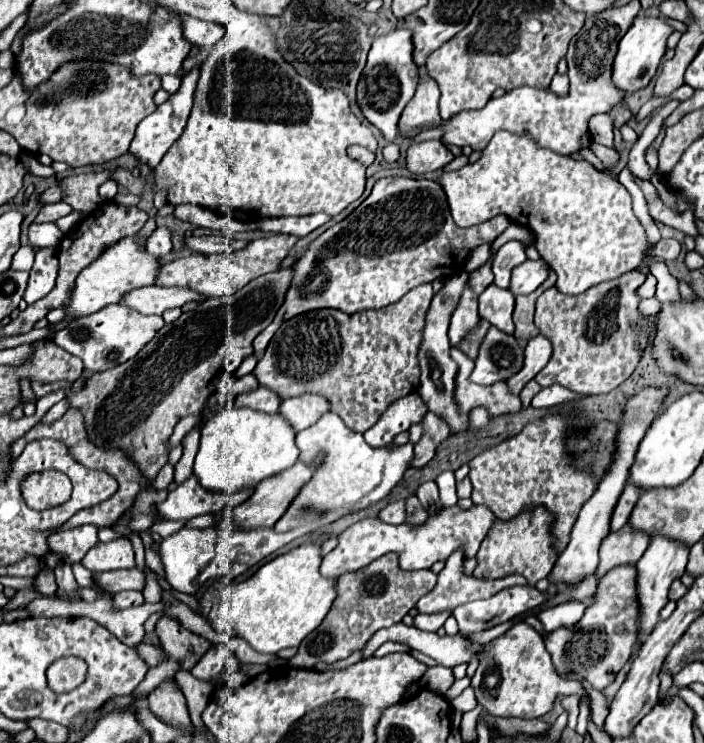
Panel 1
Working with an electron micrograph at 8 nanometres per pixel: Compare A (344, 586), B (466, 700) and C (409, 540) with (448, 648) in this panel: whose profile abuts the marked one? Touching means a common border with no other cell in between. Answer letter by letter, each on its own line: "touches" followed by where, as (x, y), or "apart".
A: touches (380, 629)
B: apart
C: apart

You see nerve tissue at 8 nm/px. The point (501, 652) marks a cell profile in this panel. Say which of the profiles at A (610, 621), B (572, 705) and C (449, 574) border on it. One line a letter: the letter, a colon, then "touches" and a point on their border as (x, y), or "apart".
A: touches (553, 664)
B: touches (572, 694)
C: apart

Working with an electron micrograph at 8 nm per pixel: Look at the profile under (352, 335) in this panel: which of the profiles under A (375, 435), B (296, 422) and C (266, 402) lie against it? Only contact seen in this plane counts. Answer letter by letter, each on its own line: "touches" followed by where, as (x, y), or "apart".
A: touches (387, 408)
B: touches (310, 393)
C: touches (271, 389)

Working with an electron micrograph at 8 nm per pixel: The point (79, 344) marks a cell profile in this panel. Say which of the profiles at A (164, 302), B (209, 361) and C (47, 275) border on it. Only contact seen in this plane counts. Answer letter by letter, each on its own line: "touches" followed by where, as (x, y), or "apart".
A: touches (137, 311)
B: touches (130, 357)
C: apart

